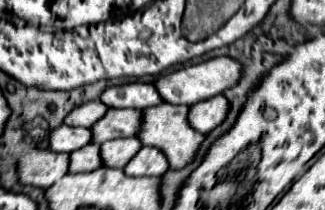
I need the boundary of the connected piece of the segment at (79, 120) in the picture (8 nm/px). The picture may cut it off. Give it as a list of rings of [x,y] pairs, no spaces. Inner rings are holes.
[[[94,100],[94,102],[86,102],[84,106],[78,106],[72,114],[68,114],[68,120],[64,122],[68,126],[92,128],[106,112],[108,112],[108,106],[104,106],[100,100]]]

